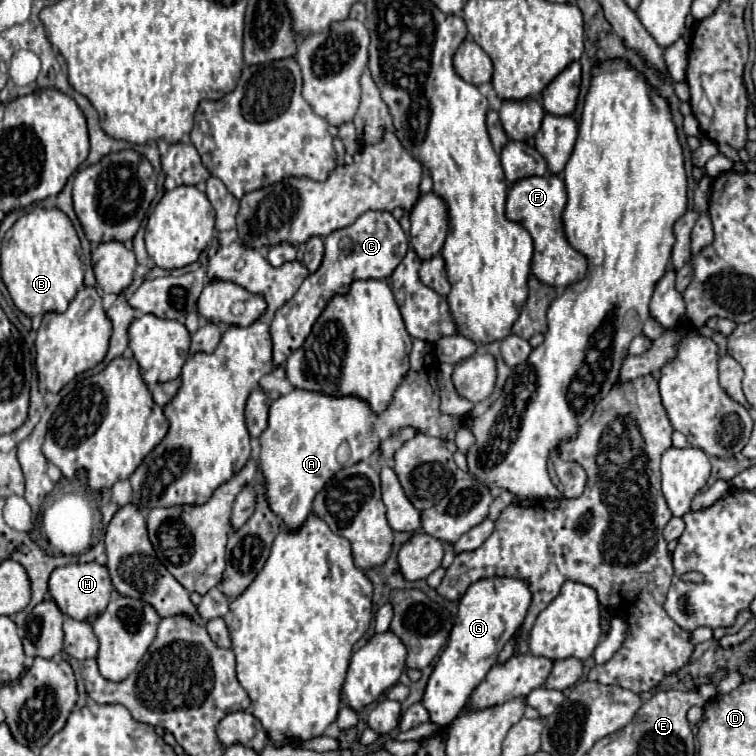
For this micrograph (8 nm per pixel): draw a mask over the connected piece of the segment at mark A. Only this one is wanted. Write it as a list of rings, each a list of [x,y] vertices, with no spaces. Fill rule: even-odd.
[[[415,338],[409,354],[409,372],[393,392],[389,408],[381,414],[373,412],[359,396],[325,396],[323,392],[305,392],[301,388],[293,388],[271,404],[267,428],[259,438],[259,468],[265,478],[269,506],[283,518],[287,530],[295,530],[307,520],[315,494],[337,470],[357,464],[365,456],[369,458],[385,438],[401,428],[411,426],[441,440],[455,438],[455,432],[465,426],[465,416],[449,416],[439,410],[437,366],[431,344]]]

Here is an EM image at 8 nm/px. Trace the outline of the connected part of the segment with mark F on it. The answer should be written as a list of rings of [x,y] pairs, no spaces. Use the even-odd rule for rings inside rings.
[[[545,174],[545,176],[527,176],[517,180],[509,194],[507,194],[507,218],[523,224],[531,238],[533,238],[533,260],[531,270],[533,274],[549,286],[565,288],[569,284],[575,284],[585,278],[587,272],[587,260],[581,252],[577,252],[565,238],[561,212],[567,202],[567,192],[561,182],[561,176],[557,174]]]

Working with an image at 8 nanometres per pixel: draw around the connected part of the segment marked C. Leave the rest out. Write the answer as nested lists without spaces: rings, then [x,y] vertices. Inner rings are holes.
[[[369,210],[361,214],[351,226],[341,228],[325,236],[325,256],[317,272],[309,274],[295,296],[275,312],[273,318],[273,364],[279,366],[287,360],[287,356],[297,350],[311,332],[311,326],[327,306],[333,294],[345,294],[353,280],[367,280],[367,278],[389,278],[397,264],[405,258],[409,250],[409,240],[393,218],[391,212],[385,210]]]

